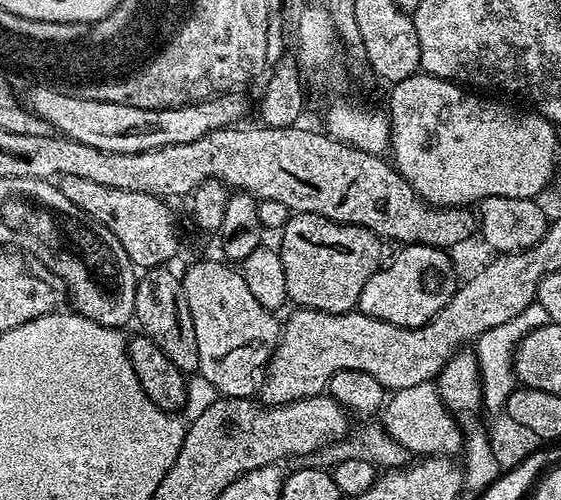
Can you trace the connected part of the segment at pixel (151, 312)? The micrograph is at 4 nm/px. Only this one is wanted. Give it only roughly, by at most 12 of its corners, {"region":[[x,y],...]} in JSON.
{"region":[[168,266],[137,280],[142,334],[186,375],[199,370],[182,278]]}

